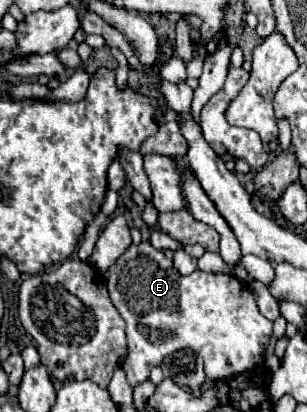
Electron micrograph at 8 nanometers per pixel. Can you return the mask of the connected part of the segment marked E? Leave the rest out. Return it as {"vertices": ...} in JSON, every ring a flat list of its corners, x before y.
{"vertices":[[148,241,130,245,102,275,112,303,126,321,128,351,122,367,132,387,146,381,150,369,160,365,166,355,184,347,192,347,202,355,206,377,212,381,234,377,264,361,264,351,272,337,272,321,258,311,250,287,234,275,196,269,184,277]]}

